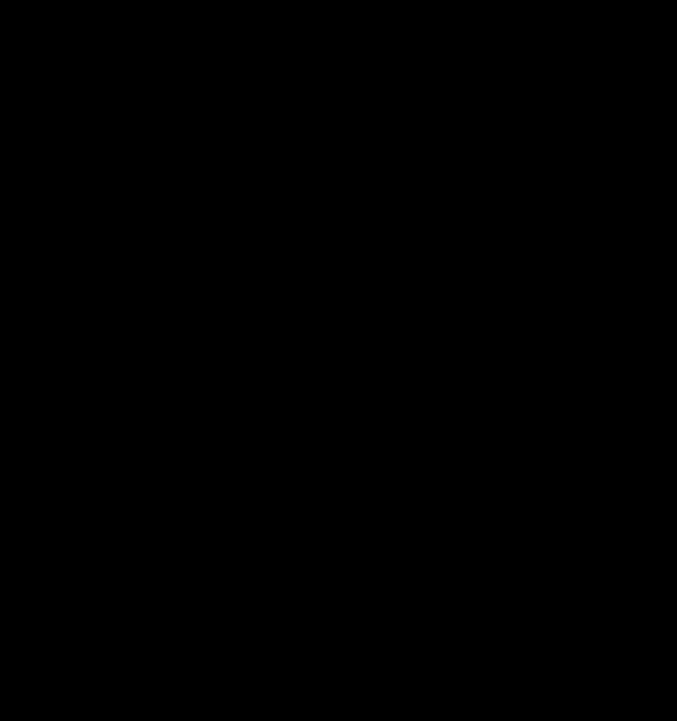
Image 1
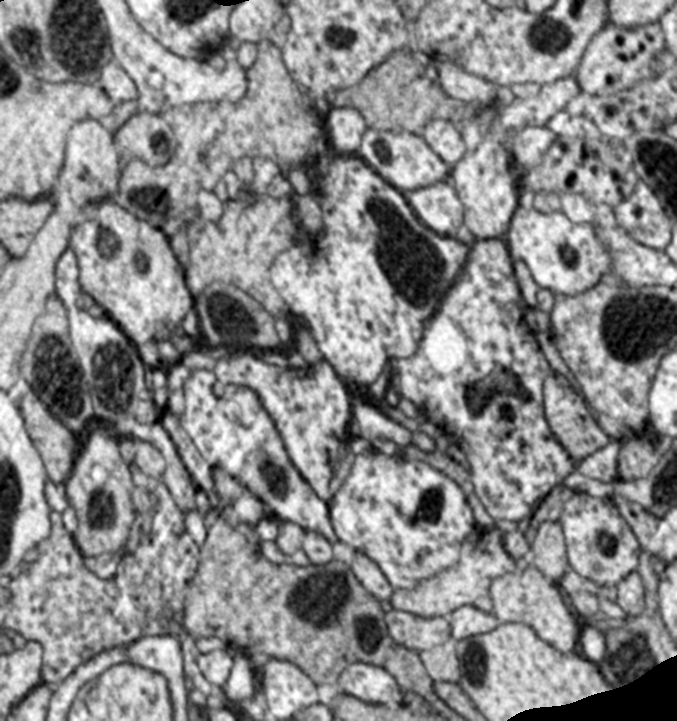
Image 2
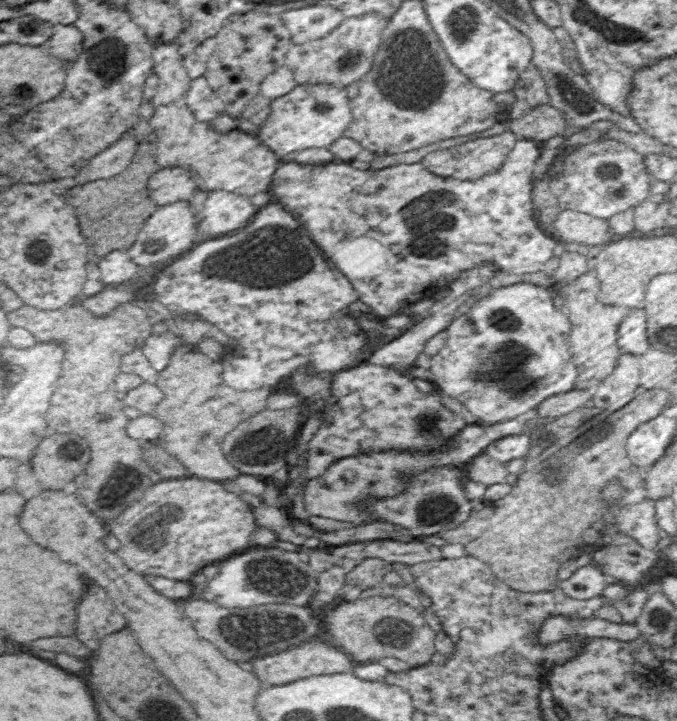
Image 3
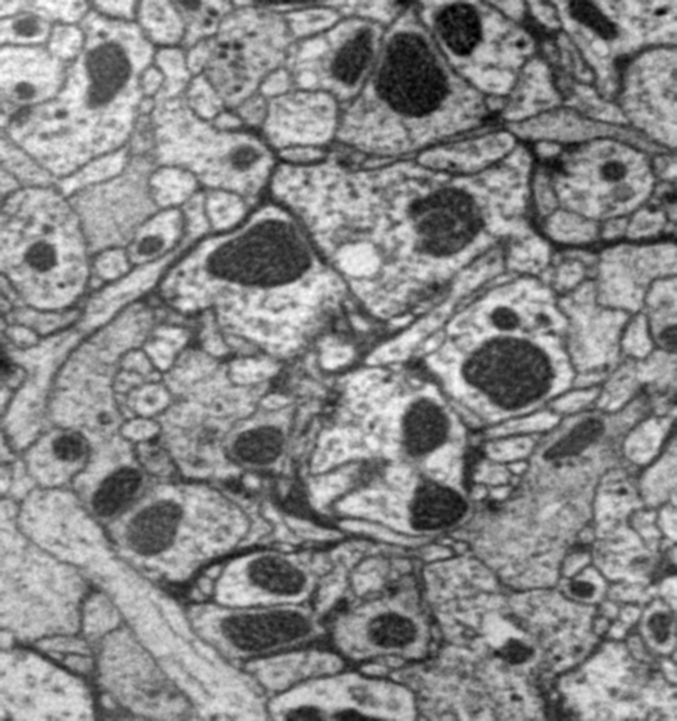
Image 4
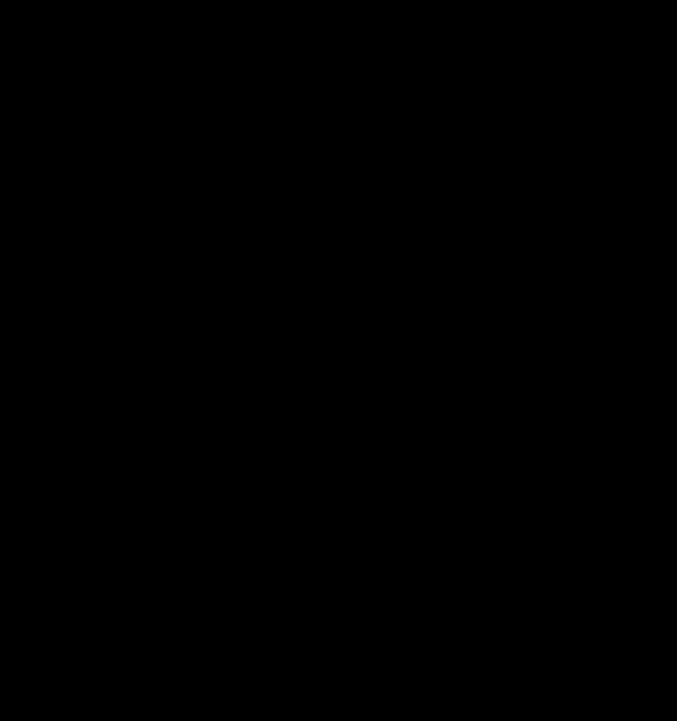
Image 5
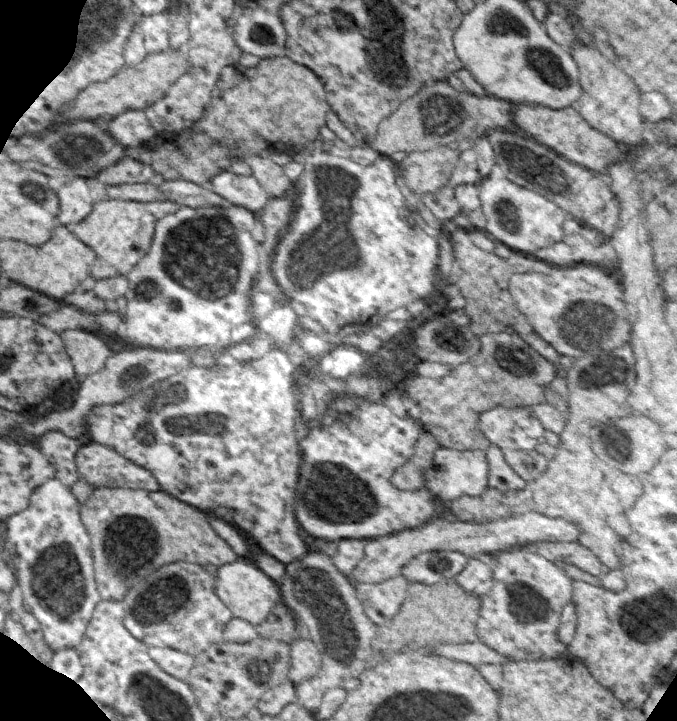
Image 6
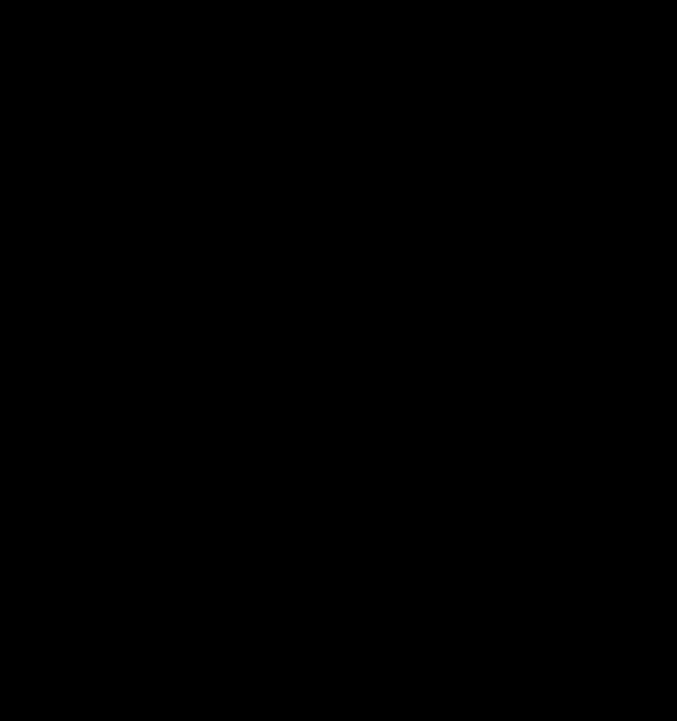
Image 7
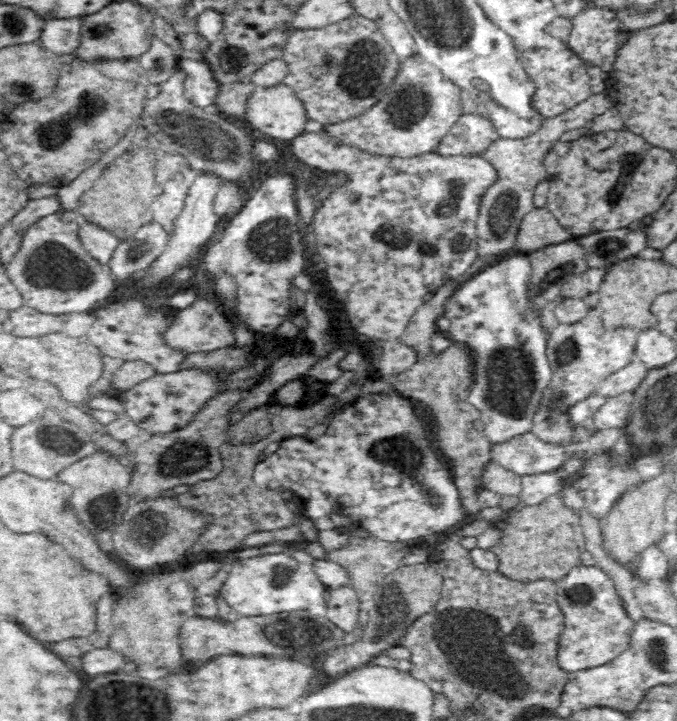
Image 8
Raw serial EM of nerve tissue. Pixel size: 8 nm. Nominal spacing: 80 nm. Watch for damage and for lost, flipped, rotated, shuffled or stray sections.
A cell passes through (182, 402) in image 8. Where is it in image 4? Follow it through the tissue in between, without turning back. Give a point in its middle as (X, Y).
(146, 400)

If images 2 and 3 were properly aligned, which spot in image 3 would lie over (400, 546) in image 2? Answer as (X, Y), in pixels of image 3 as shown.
(534, 367)

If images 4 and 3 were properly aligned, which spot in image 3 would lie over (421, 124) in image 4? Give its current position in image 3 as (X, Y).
(421, 124)

